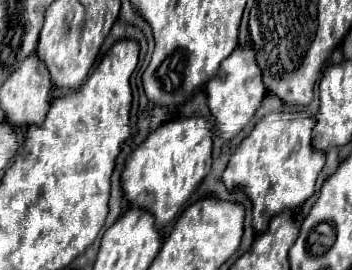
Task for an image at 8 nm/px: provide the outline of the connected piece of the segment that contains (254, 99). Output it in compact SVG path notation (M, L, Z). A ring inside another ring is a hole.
M245 46L245 48L237 48L235 52L231 52L231 56L223 60L219 72L209 80L209 84L206 84L205 92L209 100L209 110L221 130L219 136L225 140L232 139L237 132L243 130L245 124L249 124L263 96L267 94L265 84L261 80L259 66L255 64L255 50Z

